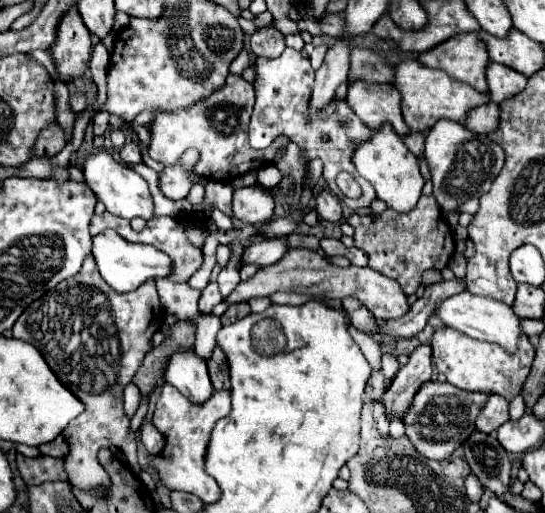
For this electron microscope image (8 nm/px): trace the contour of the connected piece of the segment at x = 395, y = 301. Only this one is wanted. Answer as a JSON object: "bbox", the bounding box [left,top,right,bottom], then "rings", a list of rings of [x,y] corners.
{"bbox":[225,249,411,319],"rings":[[[291,249],[285,259],[271,267],[263,267],[257,271],[251,279],[241,281],[235,291],[225,299],[225,303],[239,303],[247,301],[251,297],[267,297],[277,291],[289,291],[289,293],[309,293],[329,299],[345,299],[345,297],[357,297],[361,303],[367,305],[367,309],[375,315],[375,319],[395,319],[405,315],[411,305],[407,303],[405,293],[401,291],[399,283],[395,279],[389,279],[385,275],[379,275],[377,271],[371,271],[369,267],[335,267],[325,257],[319,257],[319,253],[309,249]]]}

